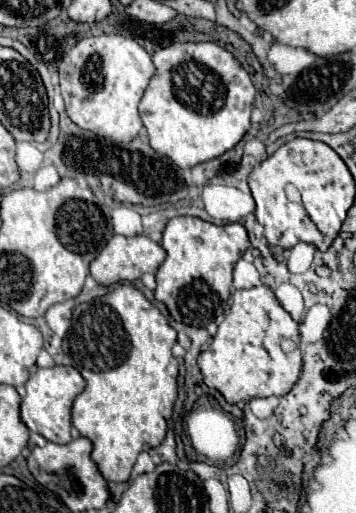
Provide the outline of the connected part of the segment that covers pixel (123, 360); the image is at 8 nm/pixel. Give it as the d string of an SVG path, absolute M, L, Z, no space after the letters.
M117 284L105 296L81 302L73 308L71 328L63 338L63 350L71 356L73 366L87 382L85 390L73 402L73 426L81 436L93 442L91 458L97 462L101 474L111 482L127 482L139 452L151 450L165 440L167 420L171 418L173 404L177 400L179 362L171 354L175 342L177 332L169 326L167 318L131 284Z

